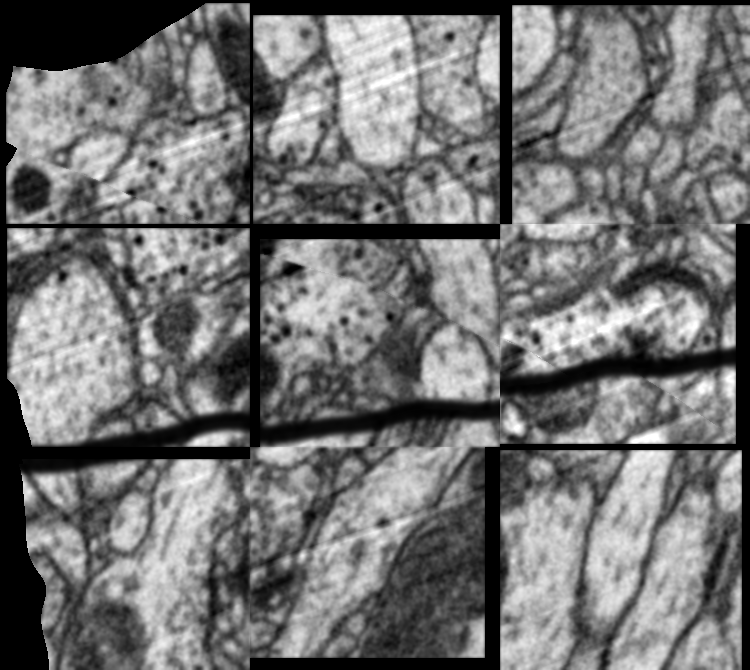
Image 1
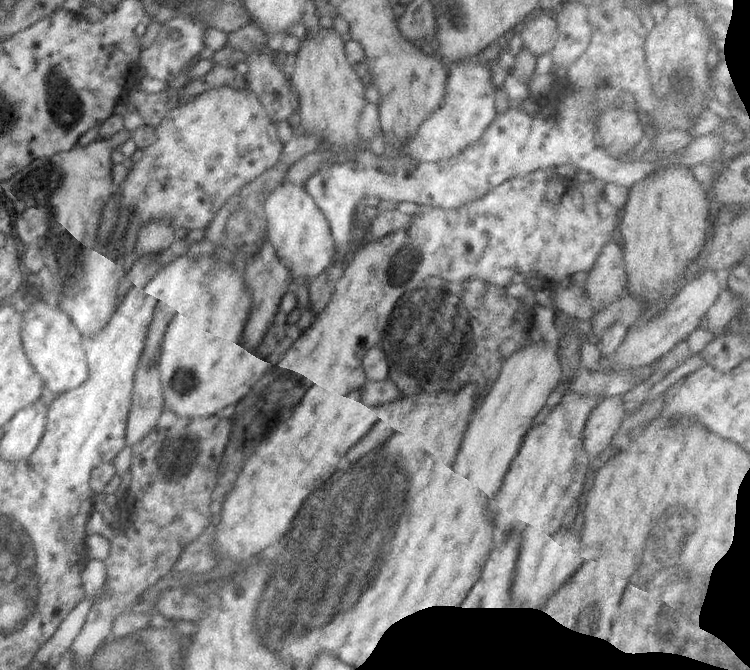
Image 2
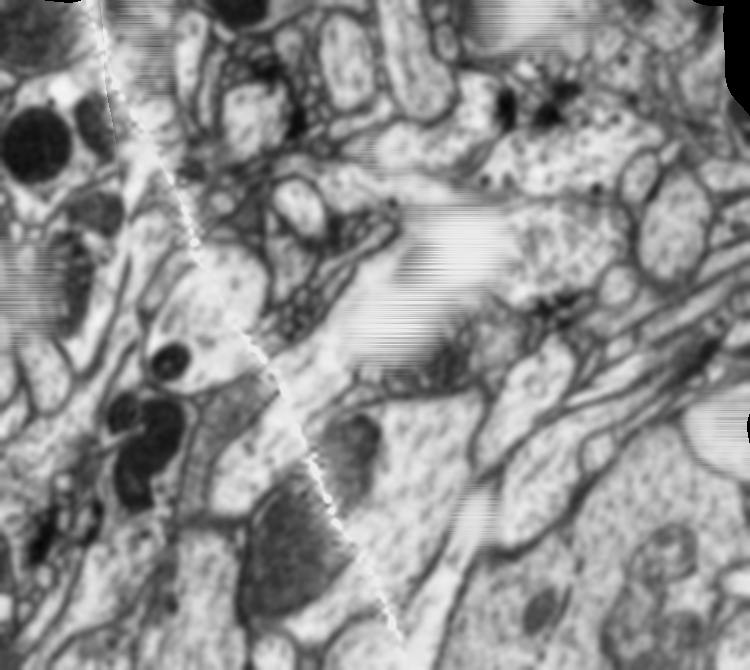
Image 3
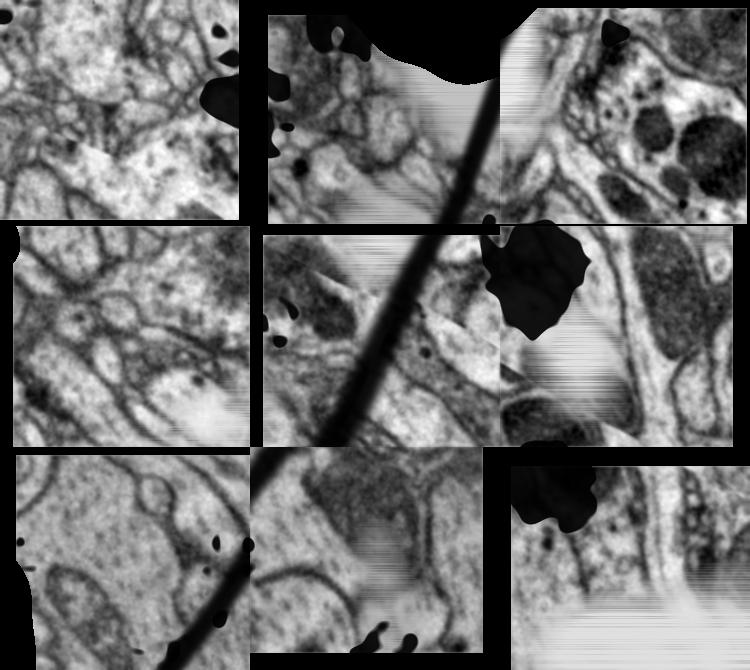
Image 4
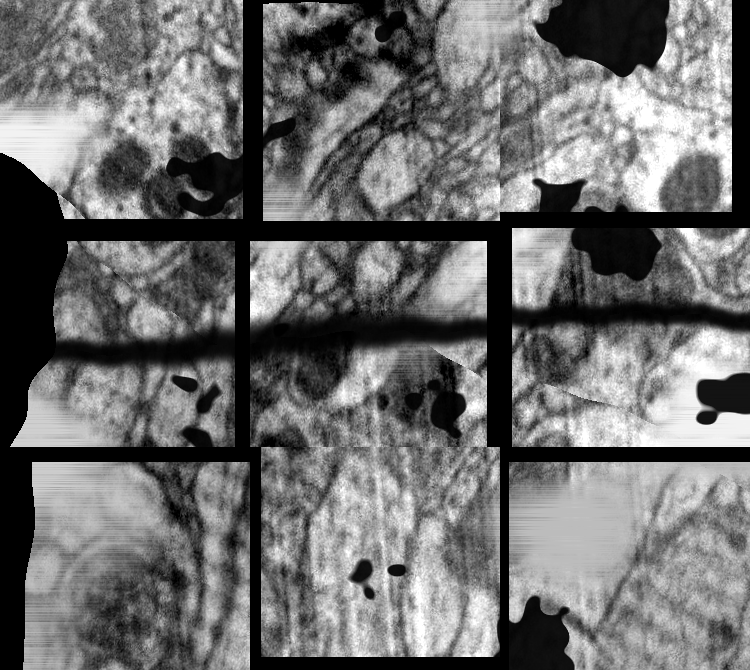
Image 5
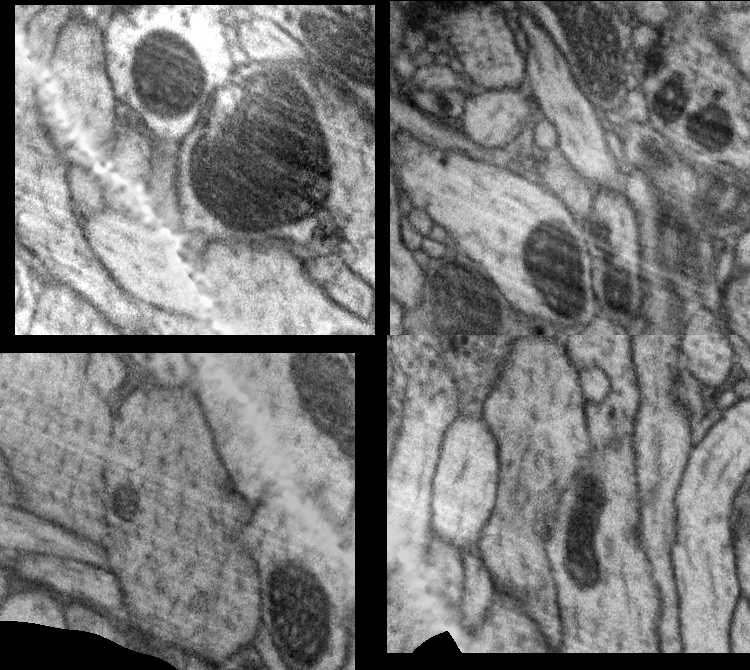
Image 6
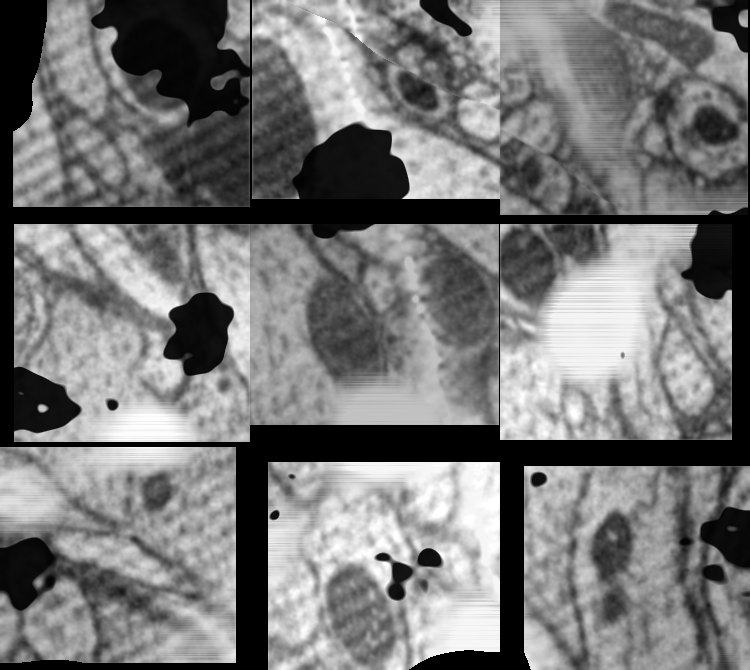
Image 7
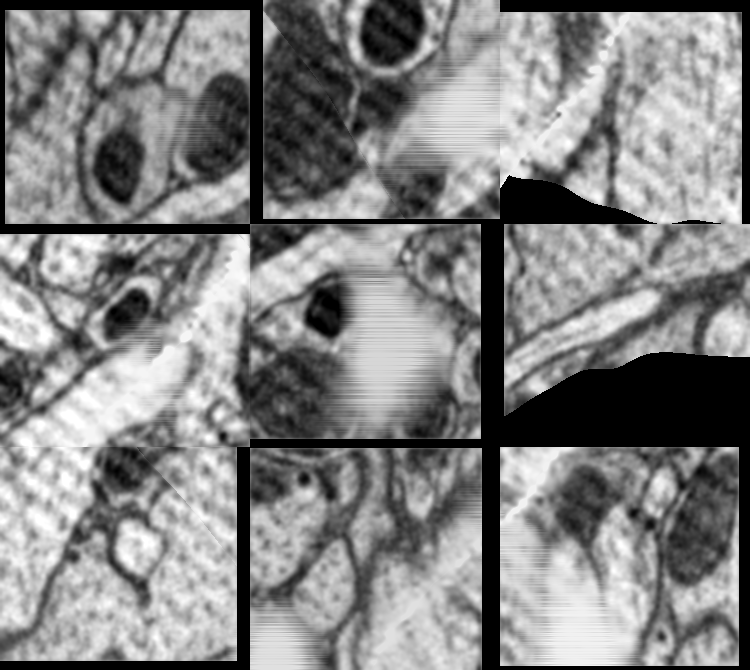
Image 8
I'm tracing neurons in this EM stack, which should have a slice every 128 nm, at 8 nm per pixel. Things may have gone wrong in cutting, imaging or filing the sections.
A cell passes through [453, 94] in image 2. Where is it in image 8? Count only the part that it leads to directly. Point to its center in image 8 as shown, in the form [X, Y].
[70, 311]

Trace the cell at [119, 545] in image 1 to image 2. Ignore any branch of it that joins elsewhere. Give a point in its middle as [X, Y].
[25, 429]

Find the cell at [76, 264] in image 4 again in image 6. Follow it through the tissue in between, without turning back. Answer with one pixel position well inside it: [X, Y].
[85, 99]

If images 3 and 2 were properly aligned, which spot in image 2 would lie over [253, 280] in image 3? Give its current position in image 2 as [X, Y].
[249, 280]

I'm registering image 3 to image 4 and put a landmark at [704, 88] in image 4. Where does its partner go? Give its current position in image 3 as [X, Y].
[49, 82]

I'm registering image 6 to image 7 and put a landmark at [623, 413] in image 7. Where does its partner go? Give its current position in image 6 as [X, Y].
[643, 389]

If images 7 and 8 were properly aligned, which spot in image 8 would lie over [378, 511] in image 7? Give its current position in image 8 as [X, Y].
[199, 34]

